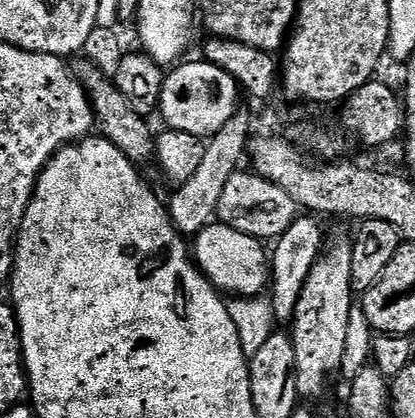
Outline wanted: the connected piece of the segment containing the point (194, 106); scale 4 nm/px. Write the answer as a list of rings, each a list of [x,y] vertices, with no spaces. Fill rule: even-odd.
[[[205,59],[188,61],[175,64],[165,74],[160,110],[162,109],[162,117],[171,130],[190,132],[195,137],[206,139],[218,133],[220,127],[224,127],[224,123],[228,123],[228,119],[232,119],[232,115],[239,112],[240,86],[232,75]]]

